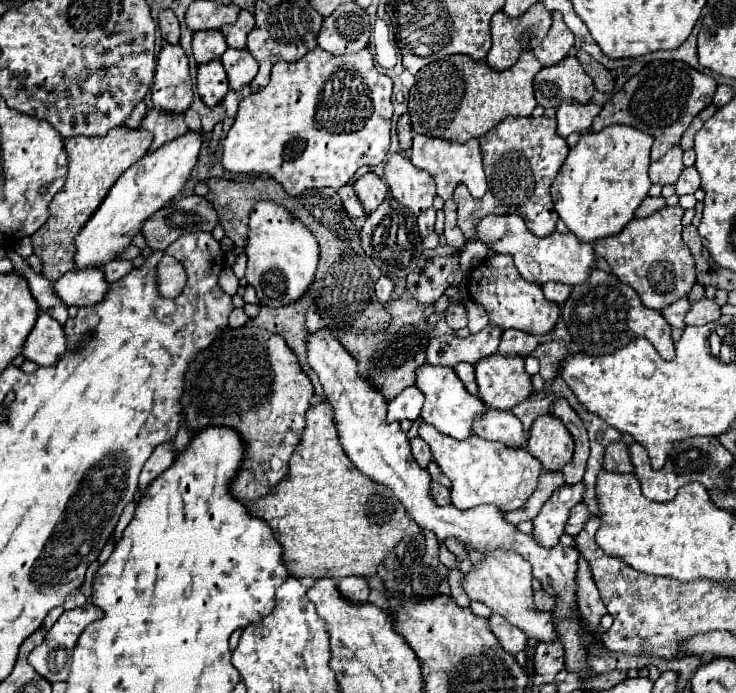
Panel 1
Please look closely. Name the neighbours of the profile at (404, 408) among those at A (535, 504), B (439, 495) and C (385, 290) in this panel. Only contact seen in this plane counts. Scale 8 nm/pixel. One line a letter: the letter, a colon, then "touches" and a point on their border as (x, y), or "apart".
A: apart
B: apart
C: apart

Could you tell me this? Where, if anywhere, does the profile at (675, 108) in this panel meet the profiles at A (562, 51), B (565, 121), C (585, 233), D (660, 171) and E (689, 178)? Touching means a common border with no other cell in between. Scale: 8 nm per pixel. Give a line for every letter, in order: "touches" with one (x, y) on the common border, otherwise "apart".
A: apart
B: touches (594, 118)
C: touches (634, 128)
D: touches (665, 152)
E: apart

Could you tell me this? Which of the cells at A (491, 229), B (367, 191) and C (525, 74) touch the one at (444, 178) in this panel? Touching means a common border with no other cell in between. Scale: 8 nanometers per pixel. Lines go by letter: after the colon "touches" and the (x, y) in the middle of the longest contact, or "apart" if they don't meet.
A: apart
B: apart
C: touches (444, 139)

